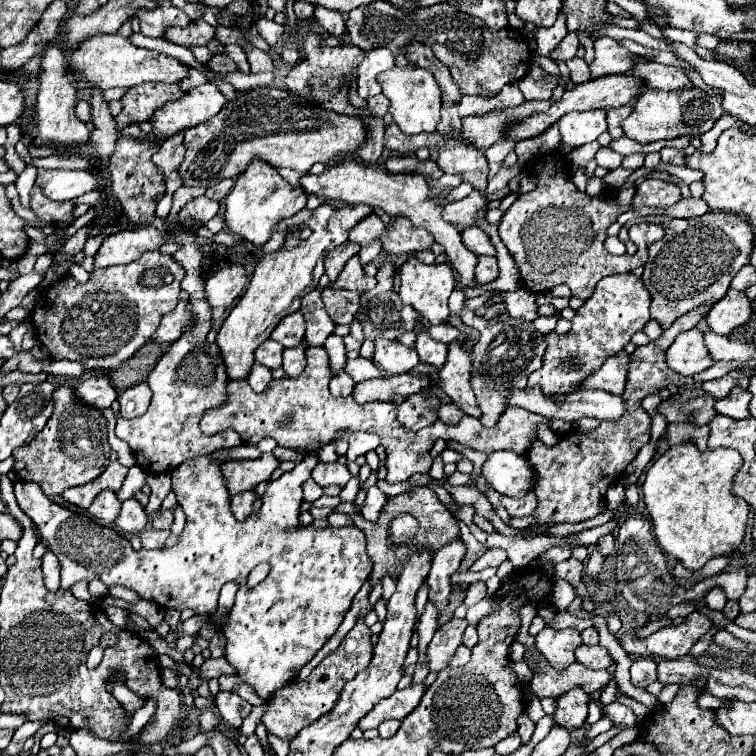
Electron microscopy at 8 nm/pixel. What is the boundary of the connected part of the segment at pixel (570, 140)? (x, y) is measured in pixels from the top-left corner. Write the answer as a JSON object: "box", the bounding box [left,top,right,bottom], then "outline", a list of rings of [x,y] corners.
{"box":[557,110,607,148],"outline":[[[587,110],[587,112],[565,114],[557,122],[559,132],[561,132],[561,142],[571,148],[577,148],[577,146],[597,140],[597,136],[607,130],[605,116],[607,116],[605,110]]]}

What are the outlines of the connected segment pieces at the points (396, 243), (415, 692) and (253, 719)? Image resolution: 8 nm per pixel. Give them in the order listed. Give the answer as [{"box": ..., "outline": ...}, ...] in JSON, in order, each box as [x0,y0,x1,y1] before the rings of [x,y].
[{"box":[381,216,435,254],"outline":[[[399,216],[395,220],[395,228],[387,230],[385,236],[381,236],[381,244],[389,254],[415,254],[421,250],[431,250],[435,240],[429,236],[429,232],[415,228],[409,218]]]},{"box":[359,684,423,730],"outline":[[[415,684],[415,686],[409,686],[405,690],[397,690],[393,696],[385,698],[385,700],[379,700],[373,710],[369,710],[361,720],[359,720],[359,728],[361,730],[371,730],[371,728],[377,728],[381,722],[385,720],[403,720],[421,700],[423,696],[423,684]]]},{"box":[238,704,267,737],"outline":[[[267,704],[253,706],[251,713],[244,720],[243,725],[238,730],[245,737],[255,733],[259,721],[262,719],[263,714],[267,709]]]}]

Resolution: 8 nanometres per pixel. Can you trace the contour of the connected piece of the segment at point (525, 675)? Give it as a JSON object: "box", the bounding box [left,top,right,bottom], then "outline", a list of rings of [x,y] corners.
{"box":[511,661,532,683],"outline":[[[524,661],[517,663],[511,662],[511,667],[515,670],[517,677],[521,683],[529,683],[532,678],[532,673],[528,665]]]}

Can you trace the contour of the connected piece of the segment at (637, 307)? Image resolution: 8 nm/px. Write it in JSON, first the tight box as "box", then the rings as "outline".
{"box":[527,272,649,404],"outline":[[[631,272],[613,274],[599,280],[593,296],[575,312],[571,330],[565,334],[549,332],[545,336],[547,352],[543,356],[543,366],[529,376],[527,386],[539,386],[545,396],[563,404],[569,394],[581,390],[585,378],[597,372],[597,368],[601,368],[609,356],[623,352],[625,344],[631,342],[631,336],[643,330],[649,320],[649,304],[649,292],[645,290],[641,278]]]}

